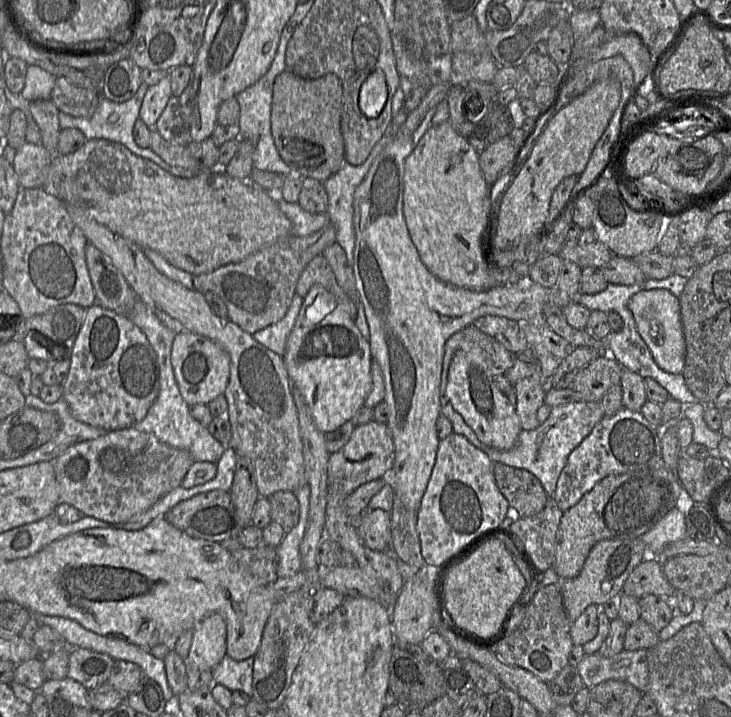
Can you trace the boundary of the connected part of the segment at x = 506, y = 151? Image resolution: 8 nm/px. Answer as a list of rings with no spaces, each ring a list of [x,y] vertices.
[[[505,136],[479,153],[479,166],[488,189],[494,185],[501,173],[512,166],[515,149],[511,138]]]

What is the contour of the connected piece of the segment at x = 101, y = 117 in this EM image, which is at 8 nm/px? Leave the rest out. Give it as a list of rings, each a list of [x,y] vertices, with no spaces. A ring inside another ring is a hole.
[[[141,83],[137,92],[130,98],[129,100],[123,103],[116,103],[107,98],[100,97],[99,105],[95,111],[95,113],[90,118],[77,118],[70,116],[66,113],[59,112],[59,124],[61,129],[65,128],[77,128],[81,130],[86,139],[107,139],[111,141],[118,142],[125,147],[127,147],[133,154],[140,156],[142,158],[146,158],[160,166],[165,171],[170,174],[181,177],[181,178],[192,178],[195,177],[200,170],[192,170],[189,175],[180,175],[170,171],[170,165],[167,164],[159,155],[157,155],[151,148],[141,148],[139,147],[133,137],[133,128],[136,120],[139,117],[140,107],[143,101],[143,98],[150,86],[146,83]]]

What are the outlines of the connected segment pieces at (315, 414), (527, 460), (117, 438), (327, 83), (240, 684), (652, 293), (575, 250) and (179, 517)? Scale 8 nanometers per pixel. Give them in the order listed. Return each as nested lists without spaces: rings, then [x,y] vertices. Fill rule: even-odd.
[[[312,286],[303,298],[299,315],[288,337],[283,355],[292,387],[296,387],[306,402],[316,427],[324,434],[333,432],[364,405],[372,389],[372,355],[366,340],[354,320],[337,302],[335,296],[322,286]]]
[[[580,401],[554,406],[547,420],[537,428],[521,430],[515,446],[509,450],[498,450],[484,445],[450,403],[441,406],[441,415],[450,420],[454,433],[464,436],[472,445],[483,451],[493,463],[503,463],[531,472],[540,480],[548,497],[553,497],[558,478],[569,454],[591,433],[605,413],[601,402]]]
[[[128,428],[77,443],[56,458],[53,464],[60,487],[60,502],[75,507],[88,517],[108,523],[125,523],[136,520],[167,493],[179,487],[194,462],[187,451],[162,442],[154,434]]]
[[[285,70],[275,78],[271,132],[281,158],[295,174],[323,183],[346,163],[341,113],[342,84],[337,75],[328,73],[317,79],[304,79]]]
[[[226,654],[213,669],[214,683],[223,685],[230,691],[241,690],[251,696],[253,664],[254,656],[236,661]]]
[[[642,289],[630,298],[628,308],[635,320],[637,331],[648,346],[656,364],[666,372],[682,373],[685,365],[686,344],[679,299],[667,289]]]
[[[597,240],[585,247],[579,246],[577,242],[565,242],[558,255],[562,260],[571,261],[581,269],[586,267],[600,268],[613,257],[609,248]]]
[[[212,490],[197,494],[175,505],[165,513],[164,518],[171,525],[192,538],[204,539],[215,543],[221,543],[229,538],[237,538],[239,534],[235,508],[229,491]]]

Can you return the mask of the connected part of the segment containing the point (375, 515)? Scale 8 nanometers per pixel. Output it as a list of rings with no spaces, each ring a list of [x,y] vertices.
[[[367,509],[360,518],[358,534],[363,544],[373,551],[392,548],[390,514],[382,509]]]

